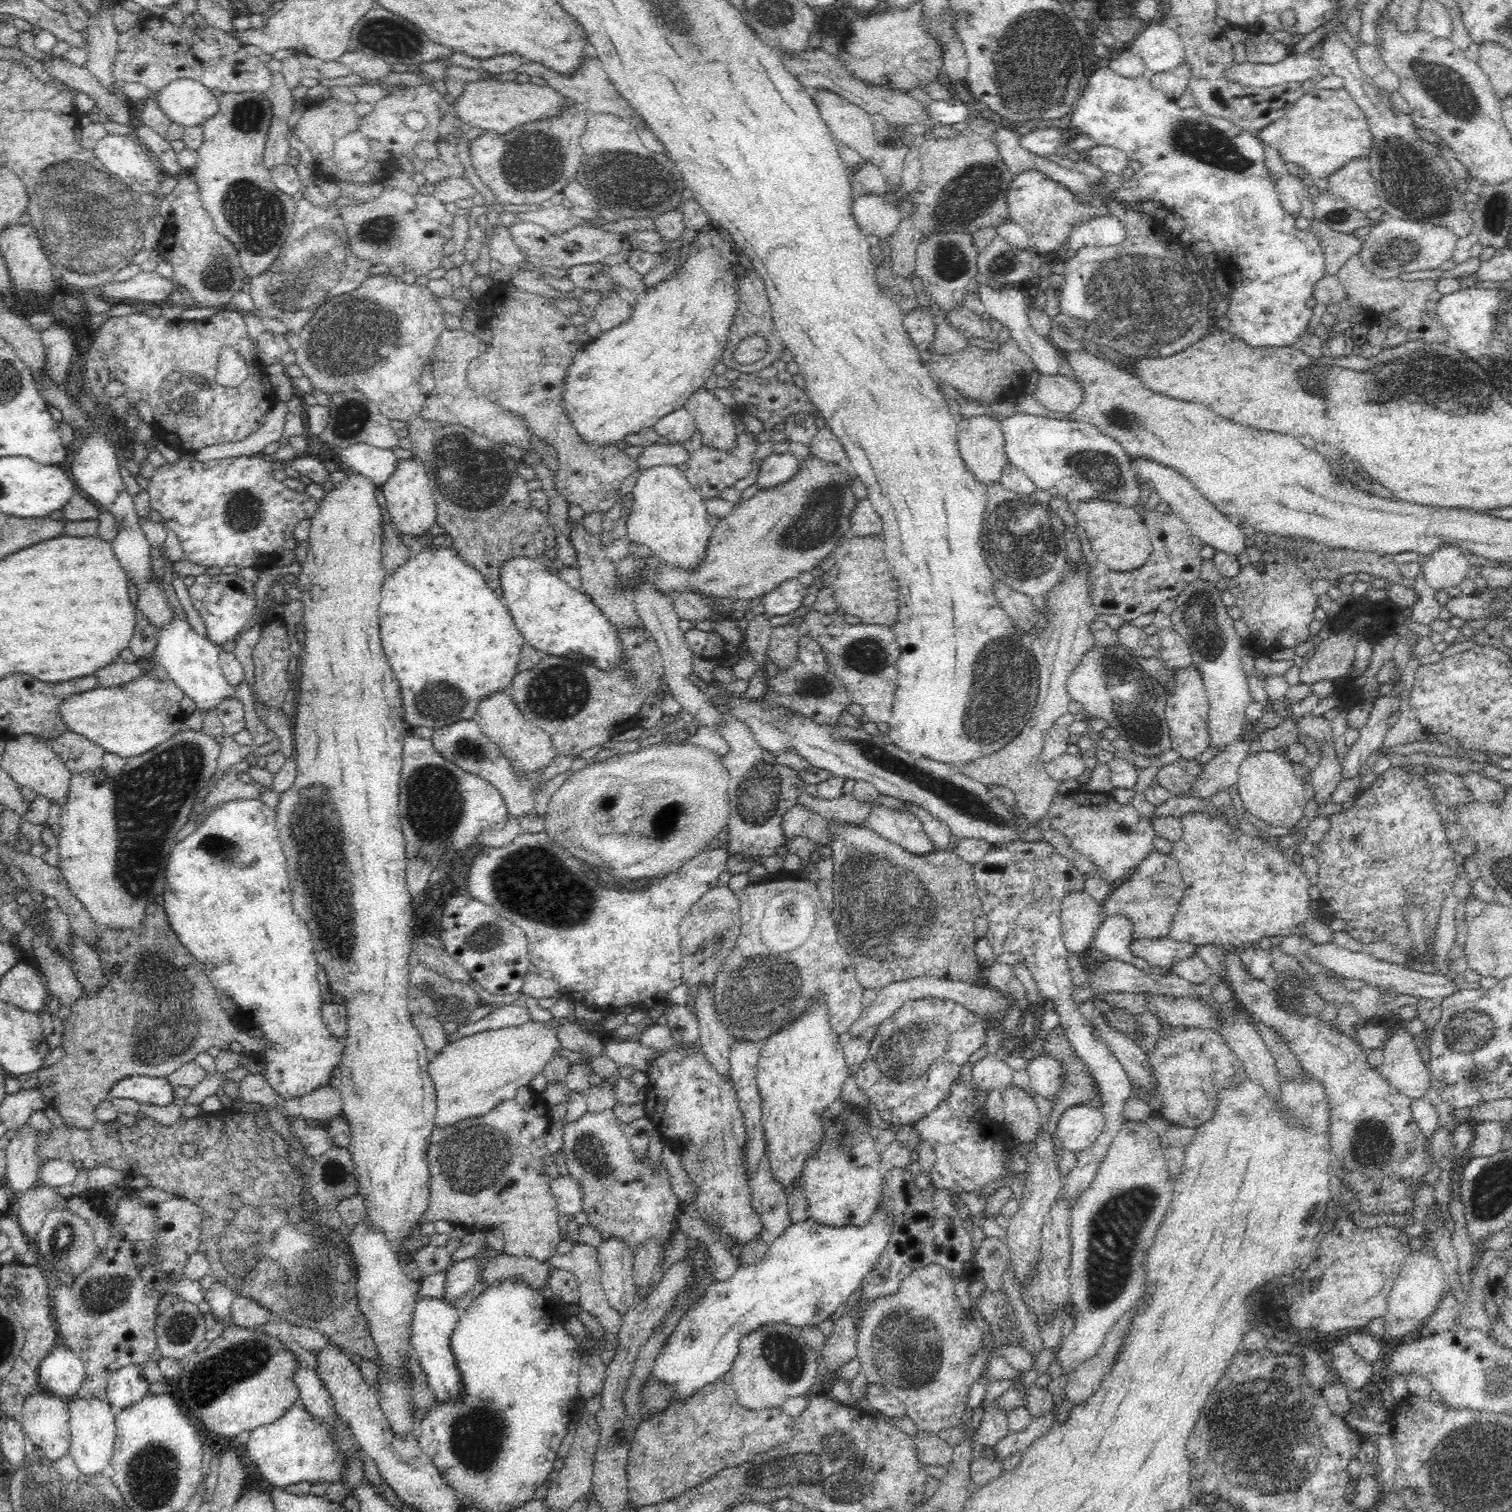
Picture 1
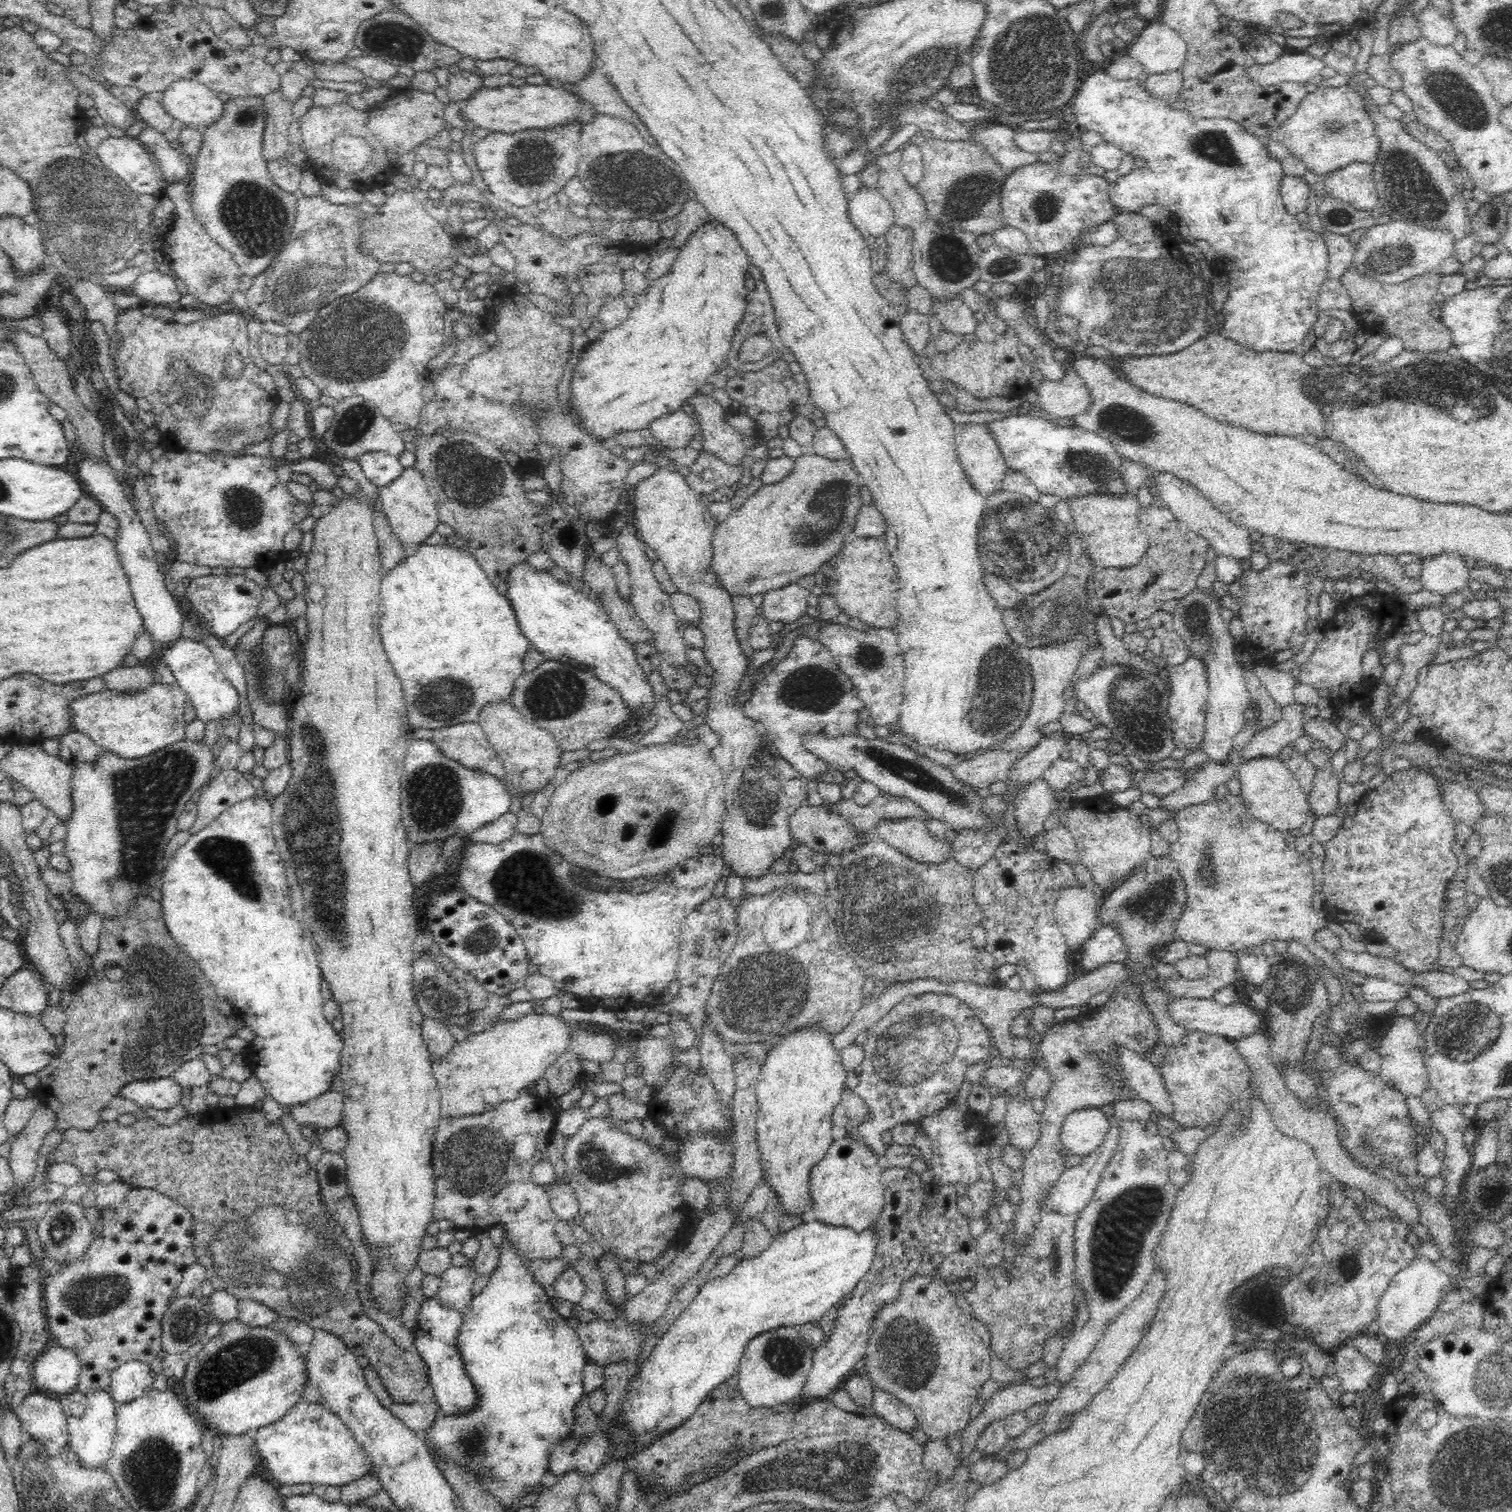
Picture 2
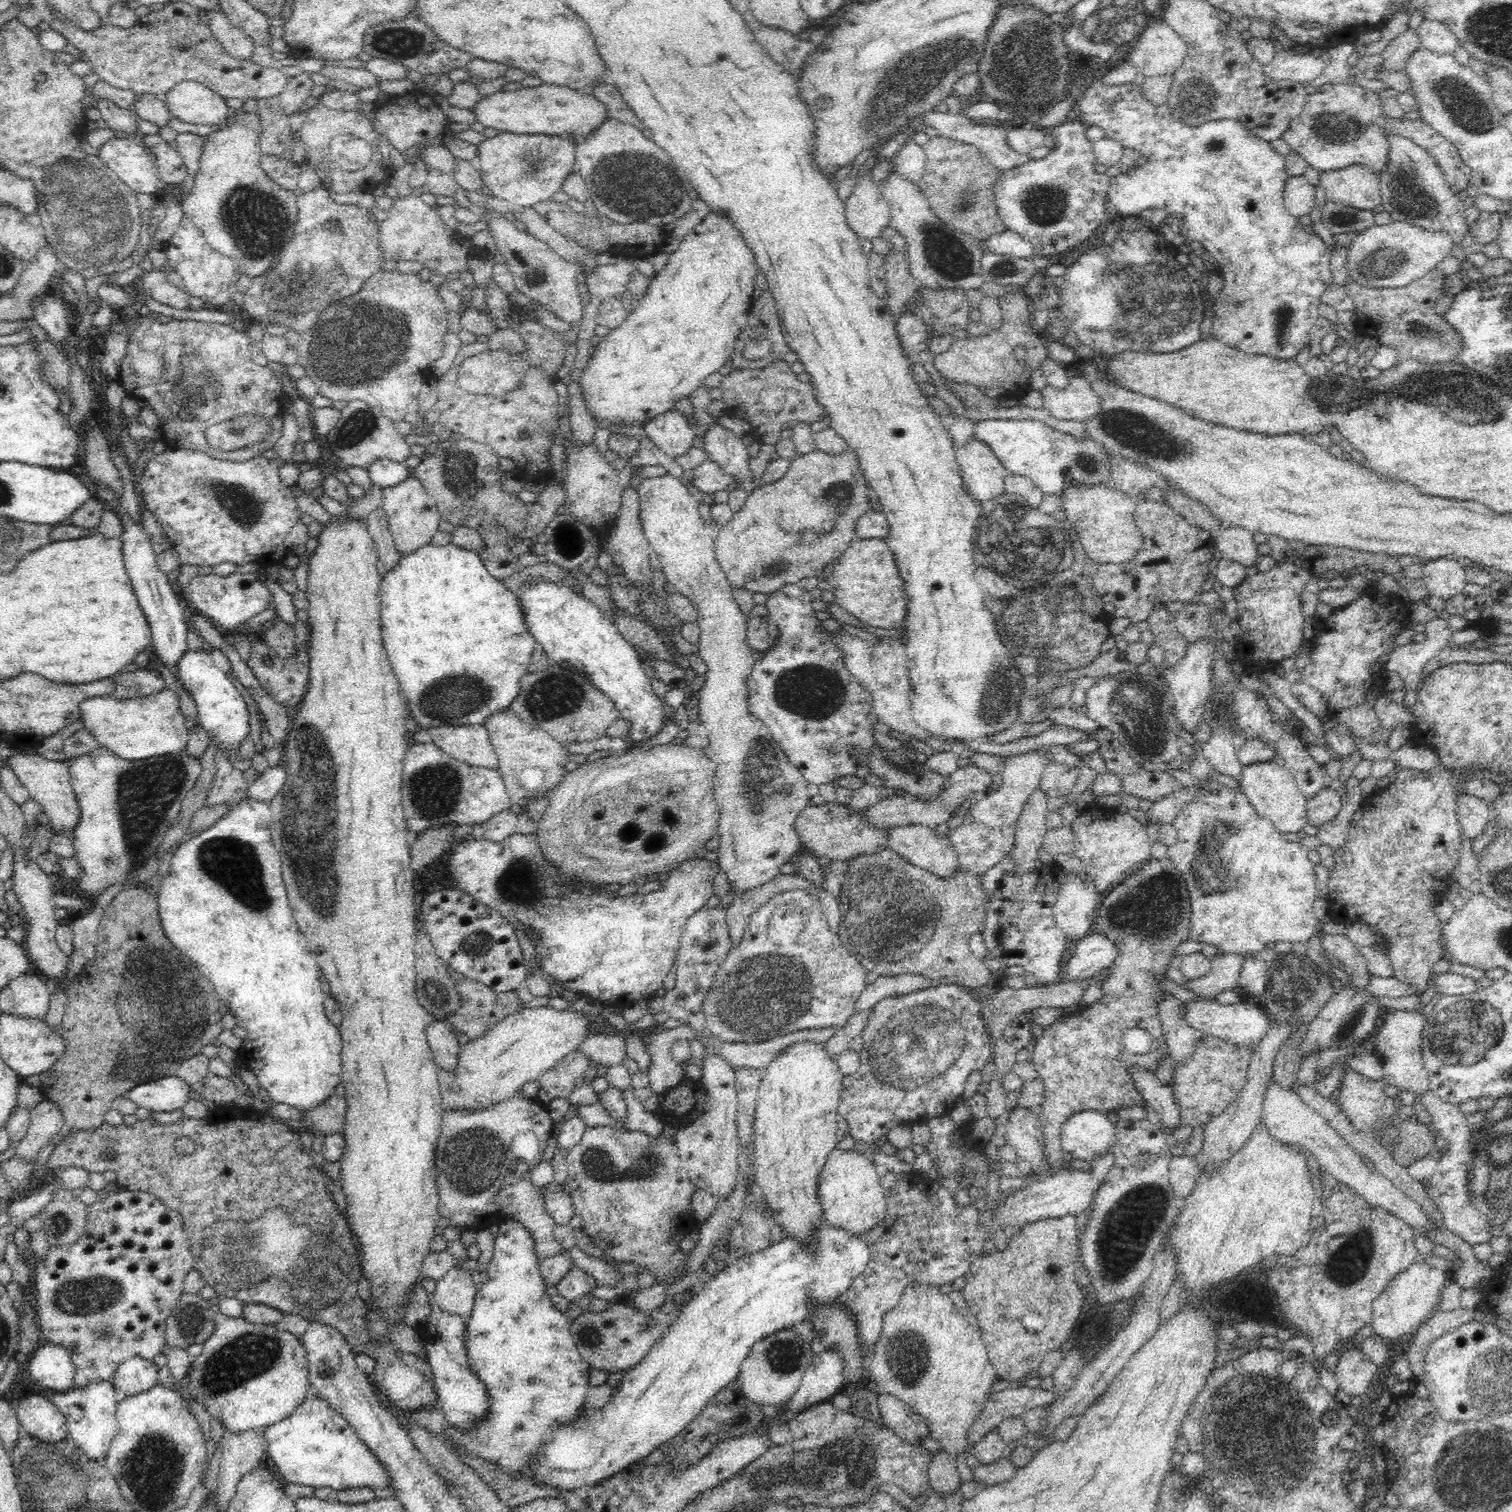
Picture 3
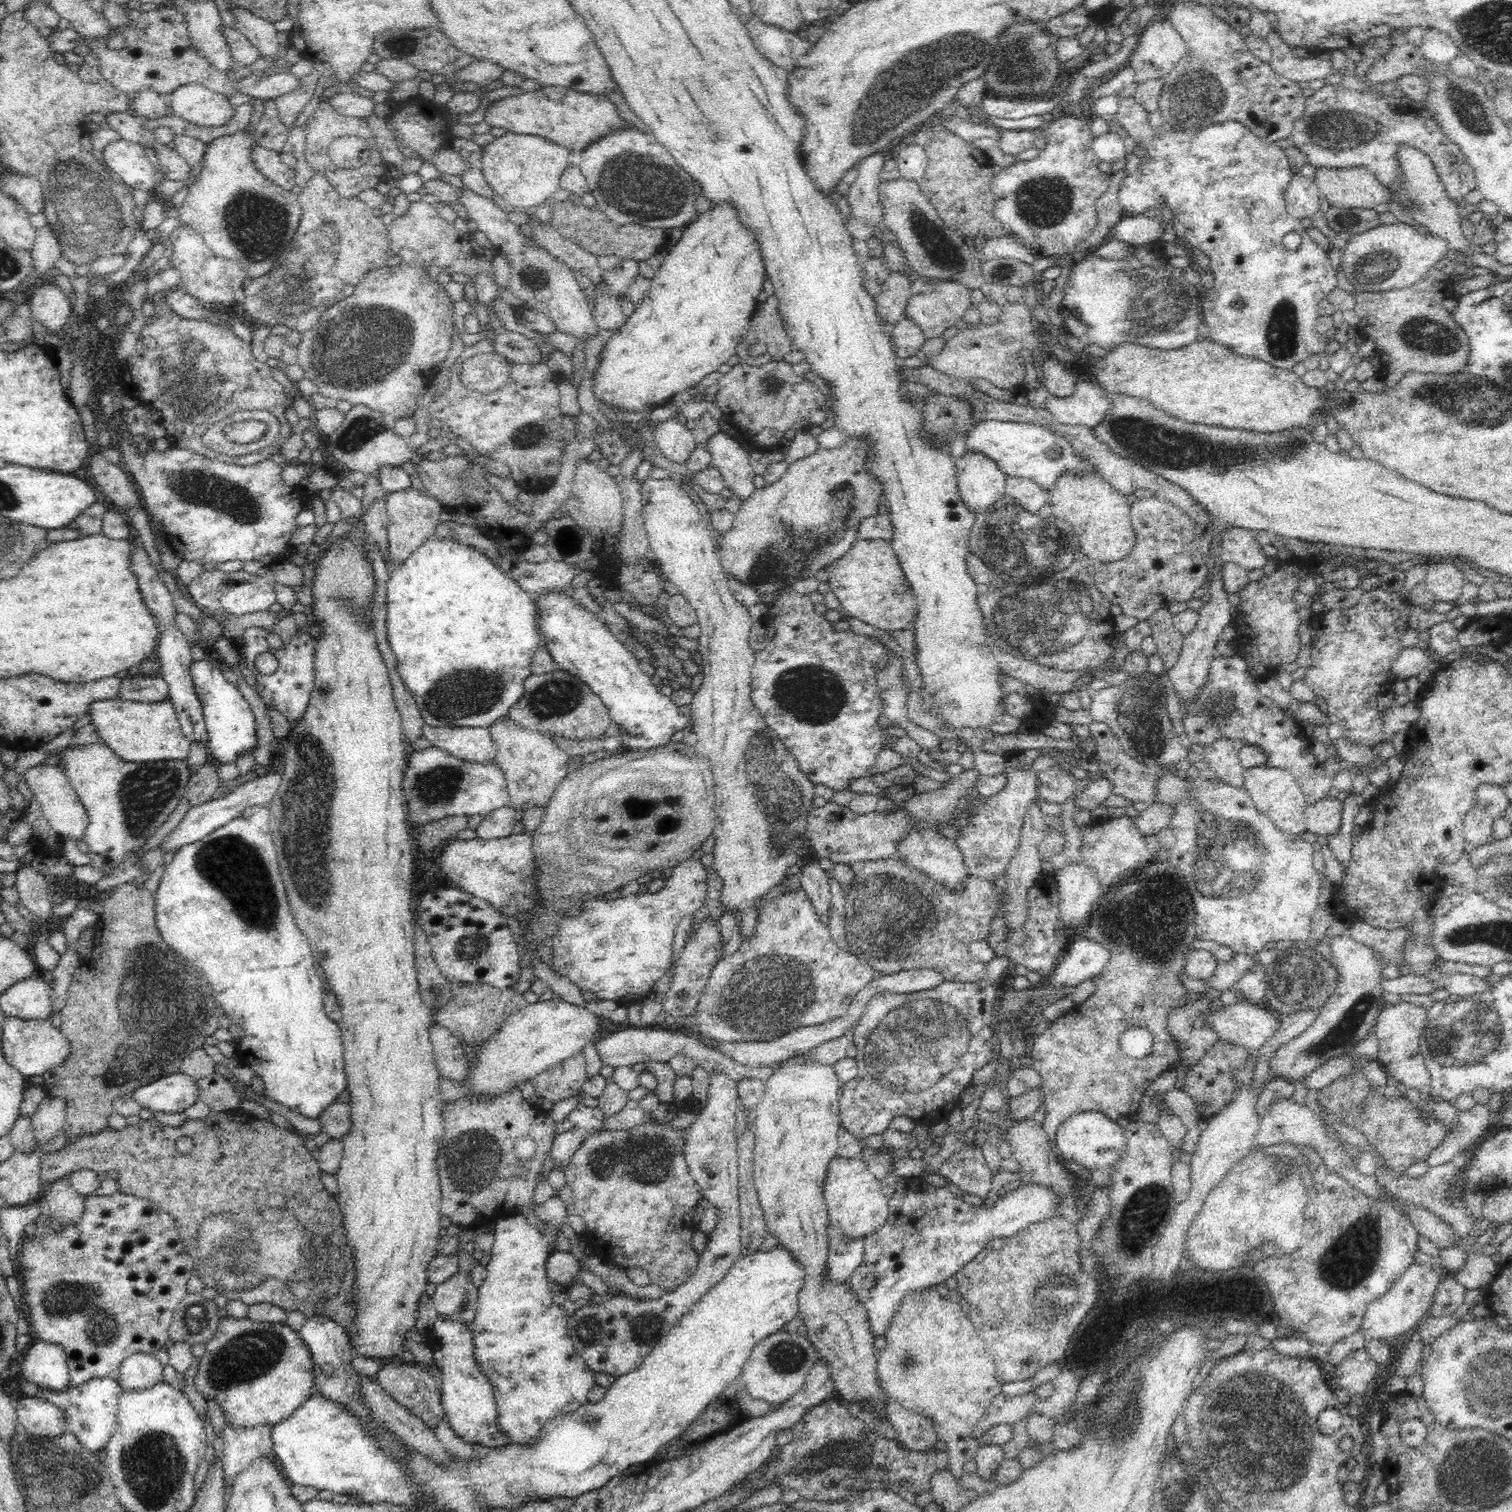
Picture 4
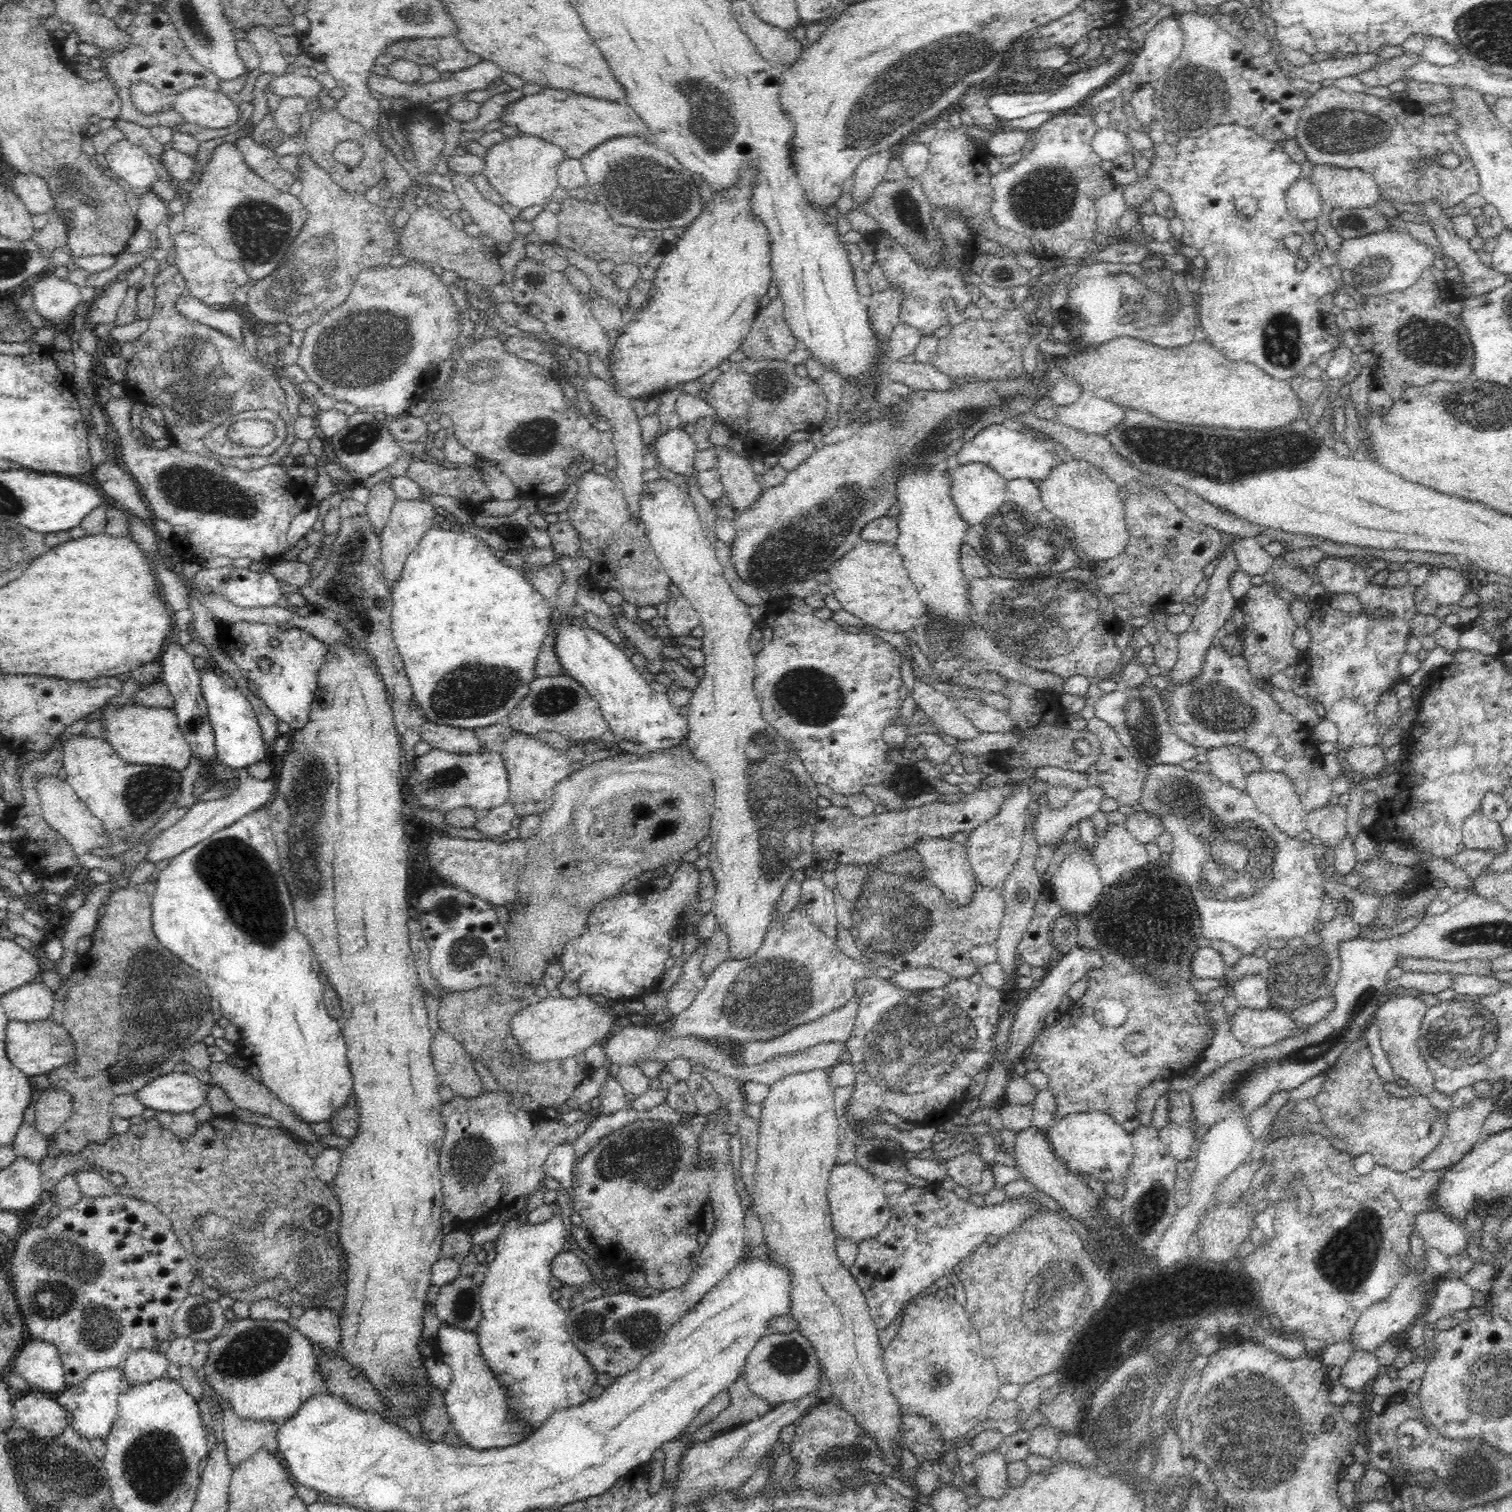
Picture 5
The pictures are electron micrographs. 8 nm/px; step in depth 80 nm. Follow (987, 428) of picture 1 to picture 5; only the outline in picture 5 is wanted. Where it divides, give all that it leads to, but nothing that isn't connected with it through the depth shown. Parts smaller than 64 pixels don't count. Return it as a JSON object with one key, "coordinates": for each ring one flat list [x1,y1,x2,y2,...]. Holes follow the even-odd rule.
{"coordinates":[[976,462,967,465,958,464,951,475,950,485,952,485,952,501,956,503,956,509,958,509,960,517,969,527,984,522,983,520,987,516,1000,510,1006,502,1007,480,986,464]]}

